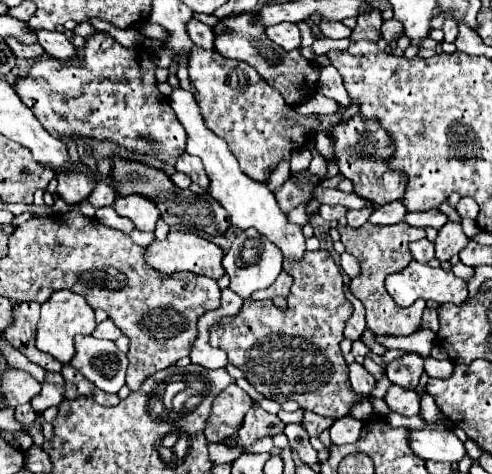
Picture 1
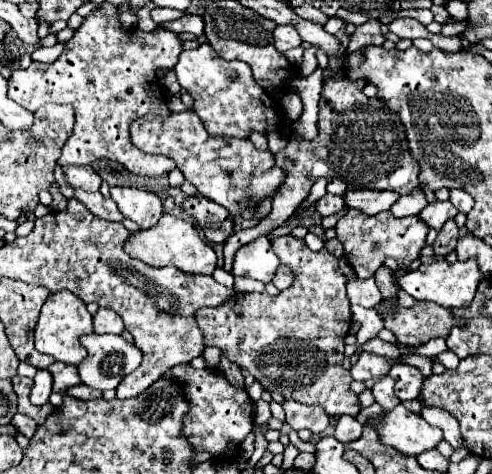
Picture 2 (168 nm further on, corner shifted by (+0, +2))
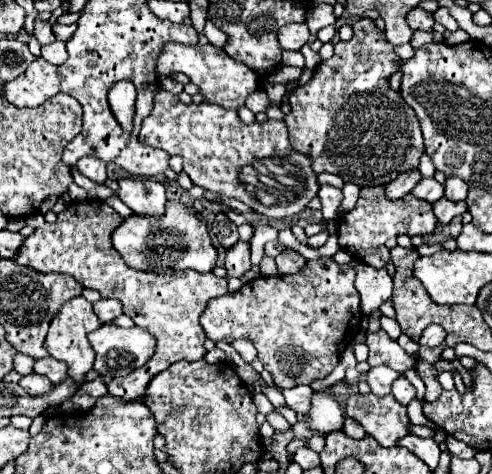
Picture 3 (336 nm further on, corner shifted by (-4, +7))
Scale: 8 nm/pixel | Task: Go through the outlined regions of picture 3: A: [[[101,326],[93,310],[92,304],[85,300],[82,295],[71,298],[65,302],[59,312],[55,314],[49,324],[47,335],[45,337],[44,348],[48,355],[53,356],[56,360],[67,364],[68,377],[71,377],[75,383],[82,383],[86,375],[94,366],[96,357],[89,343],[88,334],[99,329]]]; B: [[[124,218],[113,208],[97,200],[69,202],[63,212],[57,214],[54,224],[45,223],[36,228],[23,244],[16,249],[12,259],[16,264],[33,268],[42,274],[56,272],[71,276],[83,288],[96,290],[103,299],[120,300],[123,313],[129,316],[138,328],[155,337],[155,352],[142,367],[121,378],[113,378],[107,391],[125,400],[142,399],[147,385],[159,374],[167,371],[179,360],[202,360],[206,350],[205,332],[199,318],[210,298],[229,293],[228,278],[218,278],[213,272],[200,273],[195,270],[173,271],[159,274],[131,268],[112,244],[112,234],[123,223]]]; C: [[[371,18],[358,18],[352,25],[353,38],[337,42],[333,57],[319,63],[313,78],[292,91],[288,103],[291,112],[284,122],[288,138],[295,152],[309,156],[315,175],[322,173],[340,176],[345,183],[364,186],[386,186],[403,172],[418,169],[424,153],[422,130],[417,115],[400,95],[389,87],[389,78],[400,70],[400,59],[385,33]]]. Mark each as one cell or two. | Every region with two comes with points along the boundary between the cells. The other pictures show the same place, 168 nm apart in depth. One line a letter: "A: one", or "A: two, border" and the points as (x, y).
A: one
B: one
C: one

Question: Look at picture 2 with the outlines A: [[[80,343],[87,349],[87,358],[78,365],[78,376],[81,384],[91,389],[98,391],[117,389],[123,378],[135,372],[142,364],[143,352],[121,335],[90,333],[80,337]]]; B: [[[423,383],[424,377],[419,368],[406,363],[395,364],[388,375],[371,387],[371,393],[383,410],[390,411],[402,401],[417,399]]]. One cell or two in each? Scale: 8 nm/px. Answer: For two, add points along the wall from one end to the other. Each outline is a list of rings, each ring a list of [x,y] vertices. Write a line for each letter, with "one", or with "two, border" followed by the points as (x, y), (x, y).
A: one
B: two, border (388, 375), (394, 381), (393, 392), (400, 401)

